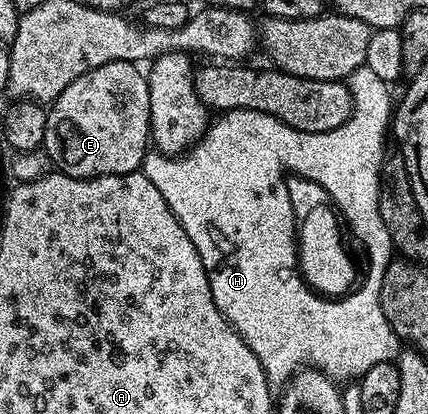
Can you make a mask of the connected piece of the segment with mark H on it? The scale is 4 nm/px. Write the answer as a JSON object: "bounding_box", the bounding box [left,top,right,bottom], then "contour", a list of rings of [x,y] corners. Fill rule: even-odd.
{"bounding_box":[140,65,400,388],"contour":[[[366,65],[356,68],[350,74],[348,85],[354,107],[352,116],[347,122],[340,124],[340,128],[332,128],[328,132],[304,132],[297,126],[284,124],[273,118],[271,114],[265,114],[259,110],[227,110],[211,121],[206,128],[206,133],[185,154],[171,156],[150,152],[147,153],[140,167],[141,173],[146,174],[148,180],[152,180],[152,184],[156,184],[160,196],[164,196],[170,211],[174,213],[176,220],[180,220],[184,232],[188,232],[188,240],[192,240],[192,244],[196,244],[196,252],[200,252],[200,260],[206,269],[208,284],[212,288],[212,300],[216,304],[216,308],[220,308],[220,312],[226,317],[231,328],[241,336],[244,344],[248,344],[248,348],[252,348],[252,352],[256,352],[256,360],[260,360],[266,373],[266,379],[274,388],[289,382],[303,368],[316,369],[322,374],[327,374],[329,378],[339,384],[350,384],[376,364],[394,362],[400,353],[400,339],[392,332],[392,328],[384,316],[384,308],[380,304],[380,284],[384,284],[384,272],[392,261],[395,249],[394,245],[390,243],[390,233],[380,216],[378,207],[382,164],[388,157],[386,138],[388,142],[388,131],[392,126],[392,115],[396,109],[396,102],[393,97],[390,99],[391,83],[380,80],[380,76],[376,76],[376,72],[372,72],[372,68],[368,68]],[[286,170],[291,170],[291,175],[294,176],[310,174],[310,178],[318,178],[318,182],[322,182],[322,186],[326,186],[326,190],[330,190],[330,198],[338,198],[338,202],[334,206],[342,206],[342,210],[346,210],[346,218],[350,218],[350,226],[354,226],[354,234],[358,234],[358,254],[362,254],[362,266],[366,266],[366,282],[362,282],[362,290],[358,290],[358,294],[354,294],[354,298],[346,298],[346,302],[318,302],[318,298],[310,298],[310,294],[306,294],[306,290],[302,290],[302,282],[298,282],[298,277],[294,274],[294,246],[290,246],[290,221],[296,217],[296,210],[294,211],[294,206],[290,203],[290,190],[286,187]]]}

